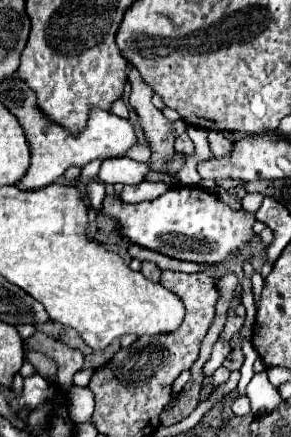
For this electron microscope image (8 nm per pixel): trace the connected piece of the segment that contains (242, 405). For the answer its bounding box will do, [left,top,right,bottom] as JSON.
[232,397,250,417]

